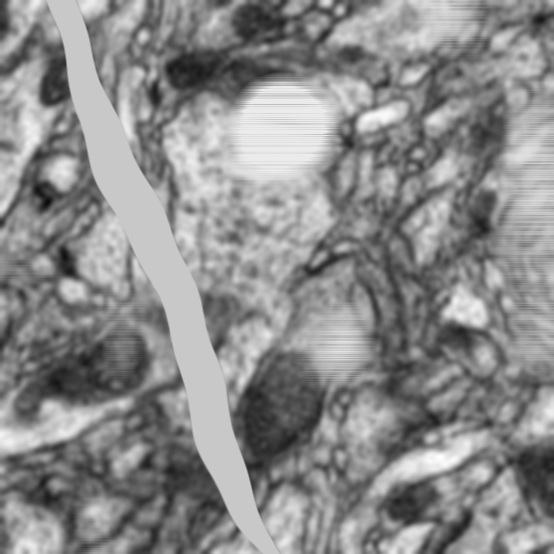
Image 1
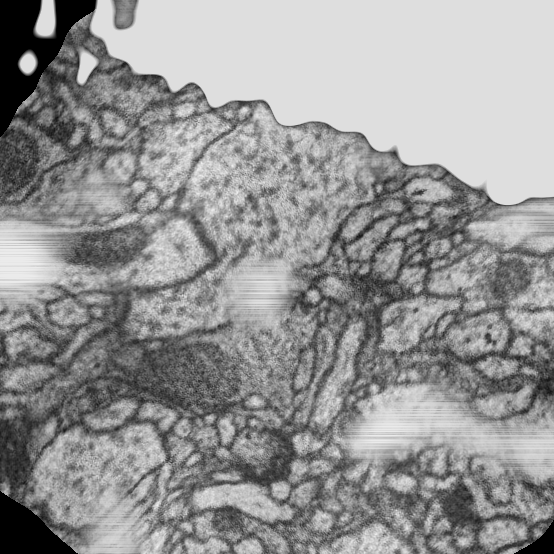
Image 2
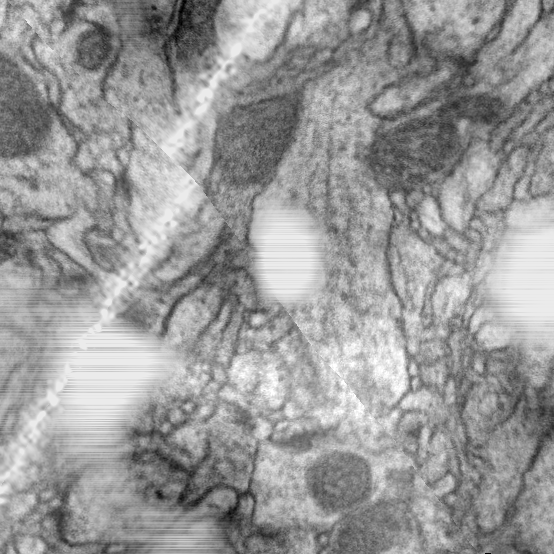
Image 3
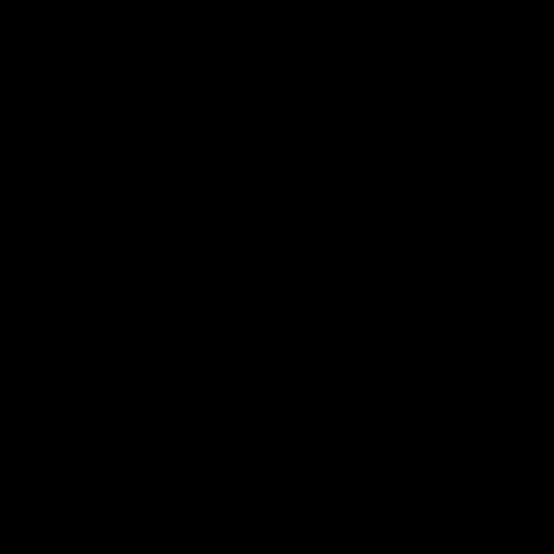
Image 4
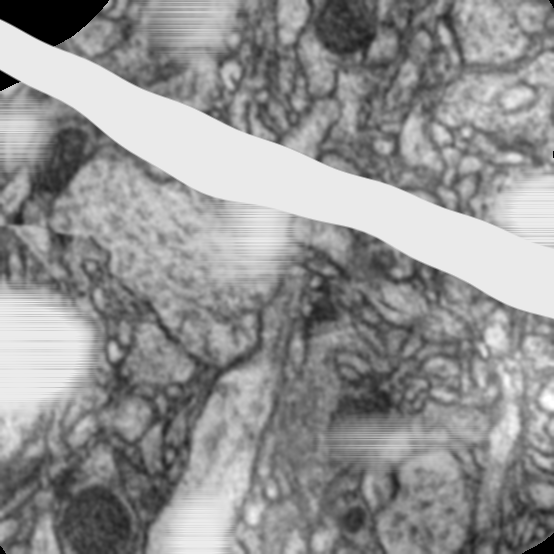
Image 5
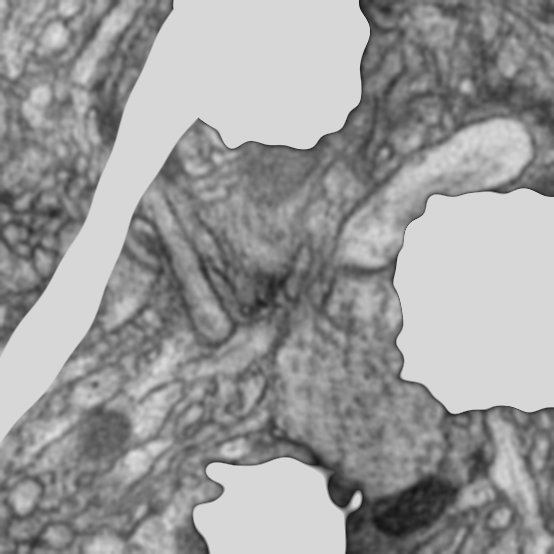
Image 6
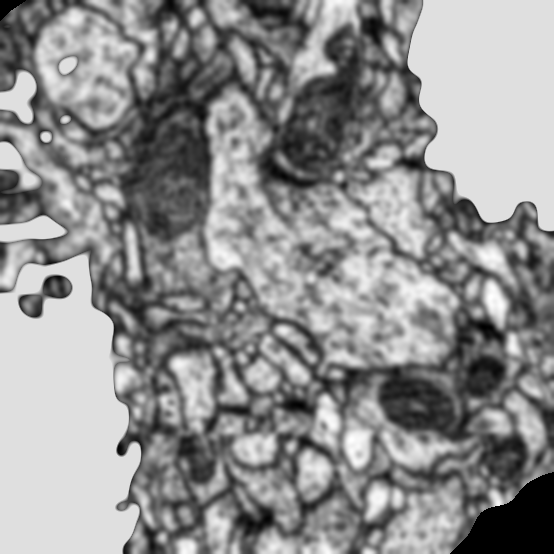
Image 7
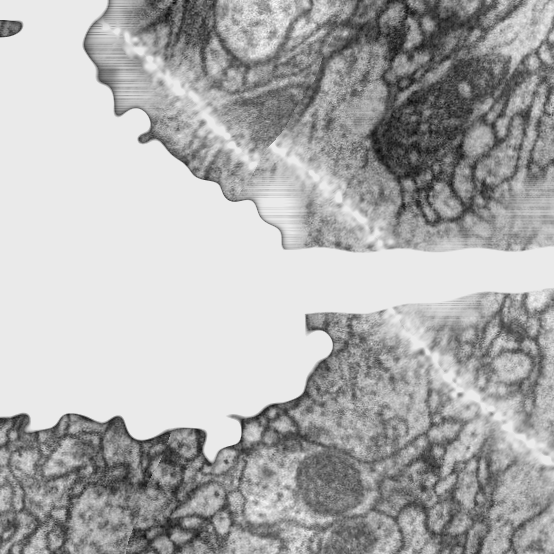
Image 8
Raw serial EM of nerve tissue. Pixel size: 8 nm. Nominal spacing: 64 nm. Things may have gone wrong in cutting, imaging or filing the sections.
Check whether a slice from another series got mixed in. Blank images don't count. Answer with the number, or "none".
none

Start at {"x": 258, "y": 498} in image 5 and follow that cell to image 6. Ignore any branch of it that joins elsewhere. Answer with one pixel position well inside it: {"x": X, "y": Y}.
{"x": 409, "y": 138}

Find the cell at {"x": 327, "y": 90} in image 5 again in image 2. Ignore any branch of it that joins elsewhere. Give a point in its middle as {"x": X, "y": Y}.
{"x": 518, "y": 278}

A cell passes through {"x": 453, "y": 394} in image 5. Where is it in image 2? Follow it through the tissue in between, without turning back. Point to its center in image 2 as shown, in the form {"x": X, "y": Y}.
{"x": 225, "y": 424}

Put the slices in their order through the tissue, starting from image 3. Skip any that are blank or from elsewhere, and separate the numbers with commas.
3, 8, 7, 1, 2, 6, 5

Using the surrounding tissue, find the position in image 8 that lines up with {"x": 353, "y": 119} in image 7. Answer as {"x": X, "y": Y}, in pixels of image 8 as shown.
{"x": 452, "y": 150}

